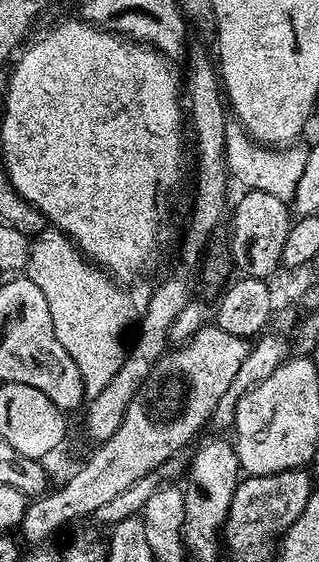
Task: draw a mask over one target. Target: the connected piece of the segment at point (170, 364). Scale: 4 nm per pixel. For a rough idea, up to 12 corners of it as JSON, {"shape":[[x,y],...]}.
{"shape":[[215,325],[166,350],[119,429],[19,535],[56,527],[170,462],[212,420],[250,344]]}

